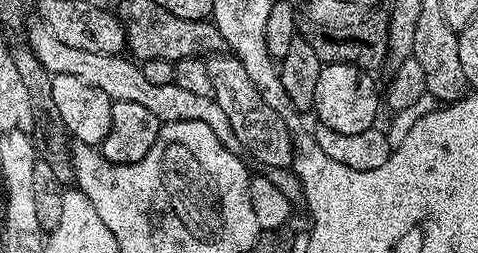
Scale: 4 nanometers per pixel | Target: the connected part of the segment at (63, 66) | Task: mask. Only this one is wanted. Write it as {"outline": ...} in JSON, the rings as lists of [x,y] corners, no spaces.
{"outline":[[[35,25],[30,31],[28,46],[32,53],[49,71],[51,76],[67,75],[68,77],[80,77],[80,81],[88,81],[96,89],[100,89],[112,101],[136,101],[136,105],[144,105],[162,124],[175,123],[176,121],[204,121],[216,137],[225,147],[234,149],[238,147],[238,139],[234,136],[232,125],[228,123],[228,117],[224,109],[212,97],[196,97],[180,85],[169,83],[168,85],[151,85],[144,78],[141,66],[133,58],[122,55],[105,55],[104,53],[88,53],[88,49],[72,49],[72,45],[64,45],[56,33],[52,33],[47,27]]]}

